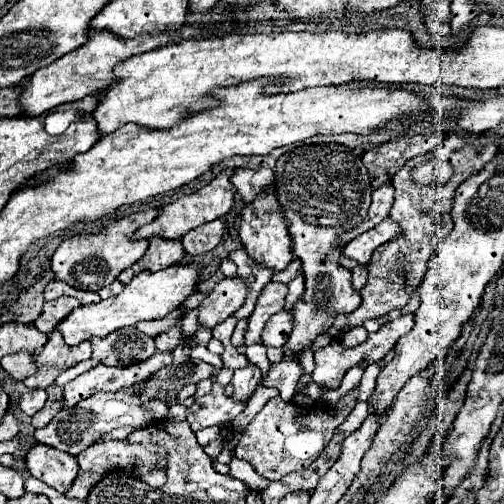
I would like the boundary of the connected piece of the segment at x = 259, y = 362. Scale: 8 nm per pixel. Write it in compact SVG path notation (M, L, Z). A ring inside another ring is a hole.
M253 344L247 347L245 355L251 363L261 370L262 379L266 377L271 365L266 354L266 347L262 344Z

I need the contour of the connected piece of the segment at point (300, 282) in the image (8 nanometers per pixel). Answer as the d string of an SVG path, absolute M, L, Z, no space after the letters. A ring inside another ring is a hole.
M298 275L294 281L288 283L288 295L286 295L286 305L284 305L284 309L292 309L294 303L300 299L302 291L304 291L304 277Z

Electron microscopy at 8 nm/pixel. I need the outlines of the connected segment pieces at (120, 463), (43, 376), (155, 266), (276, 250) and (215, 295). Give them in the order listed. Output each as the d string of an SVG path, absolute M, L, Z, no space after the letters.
M104 441L98 445L88 447L84 453L78 455L78 477L72 485L72 489L66 493L66 497L76 497L76 499L86 499L88 493L92 491L94 485L98 485L102 481L104 475L108 475L110 471L130 471L136 479L152 485L154 489L160 489L166 485L166 465L168 465L168 451L154 445L152 449L142 447L142 445L132 445L126 441Z
M52 331L48 335L48 343L40 351L40 355L36 357L38 373L28 377L24 381L24 385L28 389L46 389L50 383L54 383L54 379L62 371L66 371L68 367L74 367L76 363L88 359L90 355L92 355L90 341L84 341L82 345L76 345L76 347L68 347L64 343L62 335L58 331Z
M152 237L150 247L144 253L144 257L140 261L136 261L134 265L130 265L128 269L124 269L118 275L118 281L128 285L132 281L132 277L138 275L140 271L158 271L162 267L170 267L170 265L180 263L184 257L186 257L186 251L184 251L180 239Z
M274 193L260 195L260 197L256 197L256 203L250 203L244 207L242 223L240 223L240 239L242 239L244 249L248 251L248 257L254 263L258 263L260 267L272 269L274 273L284 271L290 265L290 261L294 259L288 225L284 221L284 215L280 211L280 205L278 205Z
M222 279L212 293L198 305L198 325L206 329L214 329L226 317L230 317L244 301L246 285L236 279Z

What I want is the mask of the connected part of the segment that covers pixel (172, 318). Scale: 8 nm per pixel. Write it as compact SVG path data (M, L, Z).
M176 309L176 311L172 311L168 317L164 317L164 319L160 319L160 321L142 321L140 325L136 325L142 333L146 333L146 335L150 335L150 337L156 337L156 335L160 335L160 333L164 333L164 329L168 329L168 327L172 327L172 323L178 323L178 317L180 317L180 311Z

